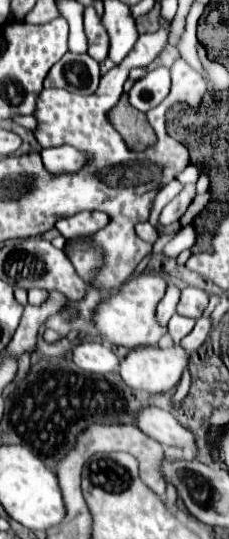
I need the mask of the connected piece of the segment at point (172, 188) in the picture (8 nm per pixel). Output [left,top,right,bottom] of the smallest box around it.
[148,180,182,236]

